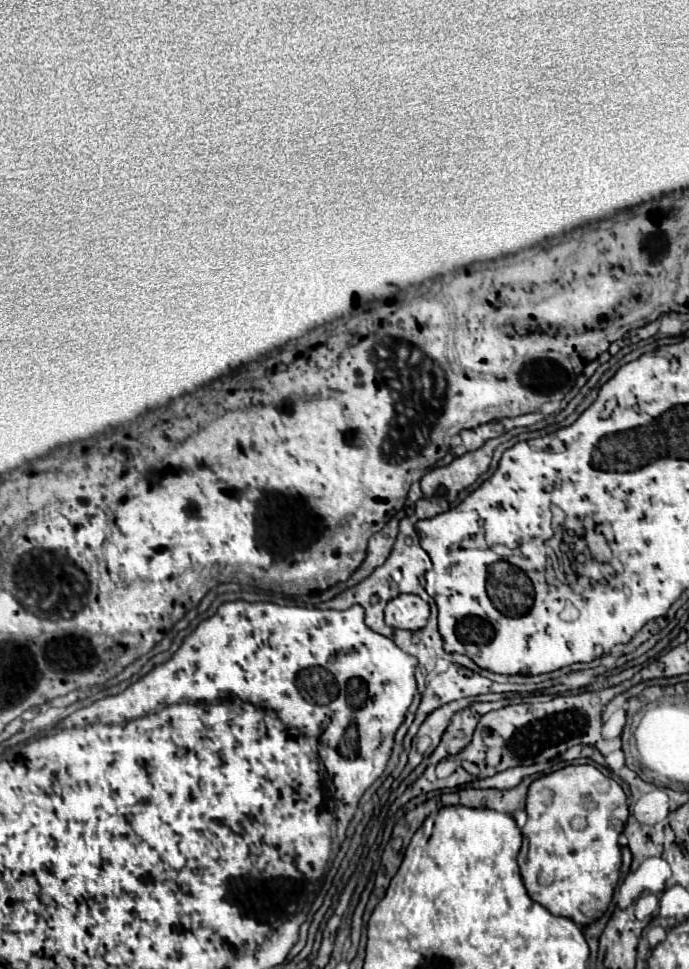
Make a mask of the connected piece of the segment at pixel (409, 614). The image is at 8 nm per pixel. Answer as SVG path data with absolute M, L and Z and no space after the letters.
M400 594L386 606L386 624L404 630L420 630L426 626L430 606L416 594Z

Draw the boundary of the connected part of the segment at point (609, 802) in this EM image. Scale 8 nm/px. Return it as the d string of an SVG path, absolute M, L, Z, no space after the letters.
M576 764L536 778L528 788L526 812L528 822L522 828L524 842L518 864L530 898L556 916L566 916L580 926L592 924L606 912L620 878L622 850L618 846L618 836L628 820L628 796L614 778L604 776L596 766Z

